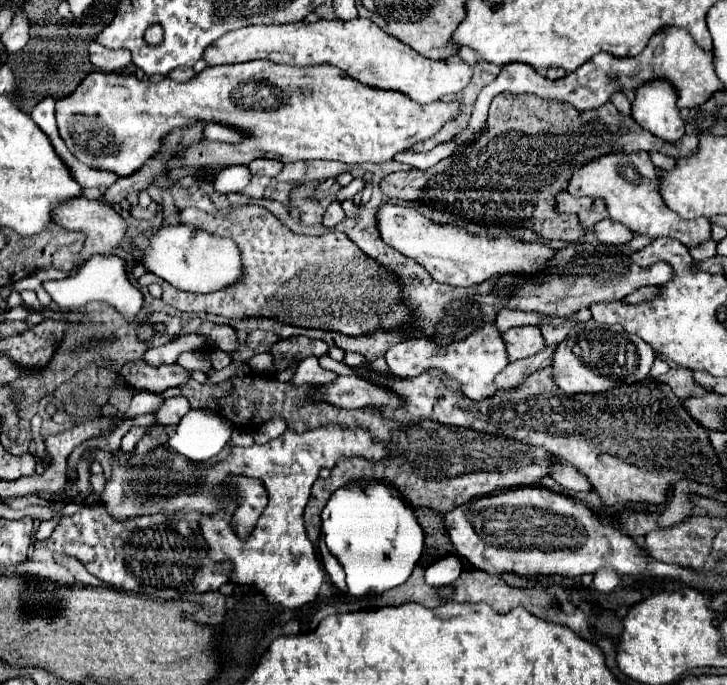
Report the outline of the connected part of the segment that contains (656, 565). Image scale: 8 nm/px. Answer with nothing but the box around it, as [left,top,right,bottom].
[444,486,704,584]

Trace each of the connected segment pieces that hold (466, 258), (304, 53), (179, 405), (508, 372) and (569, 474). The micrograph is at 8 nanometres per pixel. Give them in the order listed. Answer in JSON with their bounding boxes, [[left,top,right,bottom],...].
[[376,202,554,286],[204,18,474,104],[156,396,190,426],[496,346,554,390],[550,460,592,492]]

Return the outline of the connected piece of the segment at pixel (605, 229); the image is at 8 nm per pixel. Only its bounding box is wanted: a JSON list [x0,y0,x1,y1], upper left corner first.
[594,218,636,246]

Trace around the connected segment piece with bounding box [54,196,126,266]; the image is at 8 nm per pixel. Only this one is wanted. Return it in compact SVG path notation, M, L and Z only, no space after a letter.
M86 196L70 198L70 202L62 202L62 206L58 206L58 210L54 210L54 222L66 230L84 234L84 238L86 238L84 250L78 254L76 266L82 266L94 254L112 252L122 242L122 238L126 238L126 222L122 220L122 216L112 206L106 206L100 200L88 200Z

